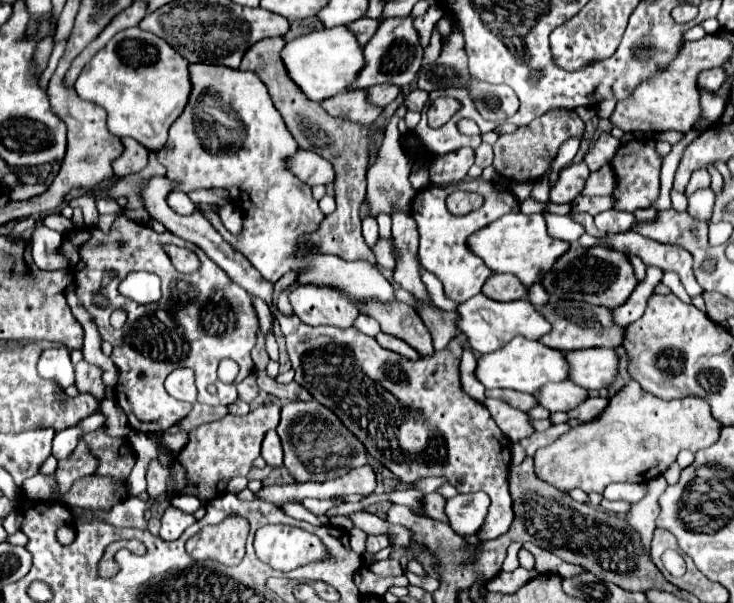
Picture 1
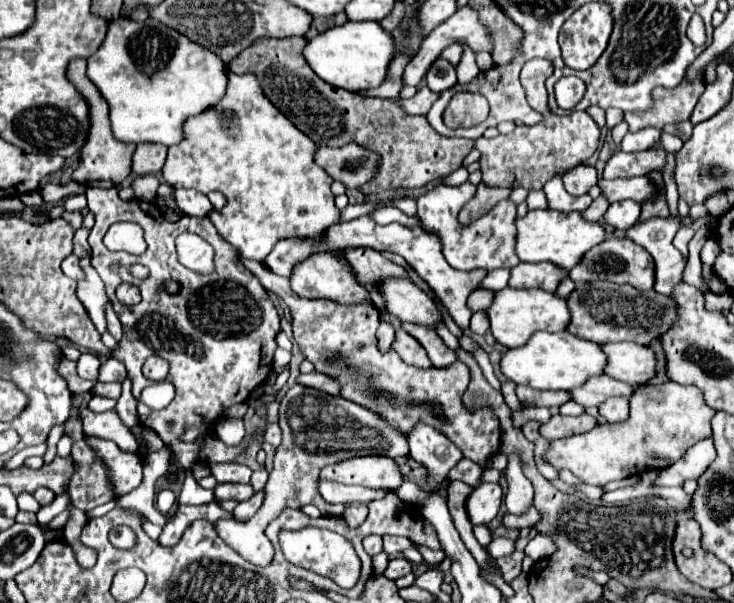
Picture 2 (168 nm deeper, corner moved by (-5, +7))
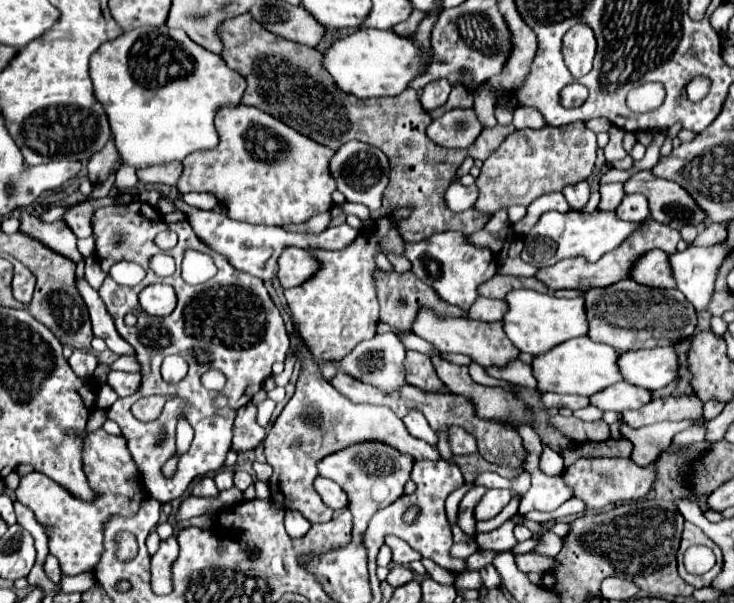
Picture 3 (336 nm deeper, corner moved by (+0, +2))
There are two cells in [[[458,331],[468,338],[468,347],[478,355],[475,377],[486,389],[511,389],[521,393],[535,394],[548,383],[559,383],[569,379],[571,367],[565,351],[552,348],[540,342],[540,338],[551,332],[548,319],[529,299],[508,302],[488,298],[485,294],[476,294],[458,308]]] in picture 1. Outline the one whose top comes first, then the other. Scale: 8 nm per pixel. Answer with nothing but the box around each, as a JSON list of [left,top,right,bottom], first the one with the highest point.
[[458,294,552,355],[475,335,571,395]]

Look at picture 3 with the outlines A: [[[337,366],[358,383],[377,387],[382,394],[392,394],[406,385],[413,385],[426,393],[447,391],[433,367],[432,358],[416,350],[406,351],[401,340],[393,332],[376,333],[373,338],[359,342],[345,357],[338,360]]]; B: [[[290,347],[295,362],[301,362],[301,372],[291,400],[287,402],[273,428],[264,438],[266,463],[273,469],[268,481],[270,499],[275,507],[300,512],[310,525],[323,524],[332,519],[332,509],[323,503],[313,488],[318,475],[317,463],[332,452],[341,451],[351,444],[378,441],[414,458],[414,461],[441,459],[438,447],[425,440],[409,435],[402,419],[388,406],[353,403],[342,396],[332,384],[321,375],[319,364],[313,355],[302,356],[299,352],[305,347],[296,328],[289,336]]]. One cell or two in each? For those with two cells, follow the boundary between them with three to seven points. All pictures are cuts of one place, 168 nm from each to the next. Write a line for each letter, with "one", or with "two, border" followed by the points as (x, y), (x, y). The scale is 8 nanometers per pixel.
A: two, border (406, 351), (403, 367), (408, 384)
B: one

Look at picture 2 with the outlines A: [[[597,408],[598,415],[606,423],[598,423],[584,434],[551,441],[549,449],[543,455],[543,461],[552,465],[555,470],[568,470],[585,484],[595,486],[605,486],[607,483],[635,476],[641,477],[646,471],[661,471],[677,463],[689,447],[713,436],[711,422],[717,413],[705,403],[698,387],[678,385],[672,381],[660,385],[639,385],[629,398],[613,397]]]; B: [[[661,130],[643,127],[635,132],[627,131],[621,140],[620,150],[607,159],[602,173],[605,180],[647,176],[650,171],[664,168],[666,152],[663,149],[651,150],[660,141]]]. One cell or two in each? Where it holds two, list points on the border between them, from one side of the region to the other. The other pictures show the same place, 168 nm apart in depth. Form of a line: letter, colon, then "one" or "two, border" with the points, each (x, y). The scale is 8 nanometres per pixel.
A: two, border (629, 398), (627, 416), (617, 422), (607, 422)
B: two, border (620, 150), (635, 151), (650, 150)

